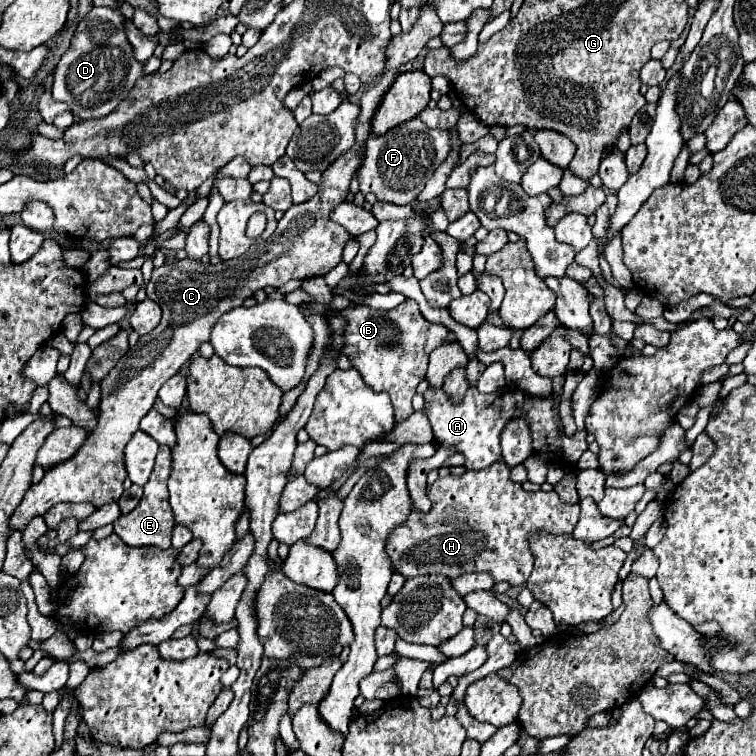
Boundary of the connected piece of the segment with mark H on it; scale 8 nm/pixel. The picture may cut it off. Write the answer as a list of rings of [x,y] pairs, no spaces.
[[[495,462],[483,470],[469,470],[461,478],[445,476],[437,478],[427,486],[427,496],[433,506],[427,514],[419,514],[411,506],[411,514],[403,526],[395,528],[387,536],[387,556],[391,558],[393,572],[405,578],[415,578],[421,574],[441,574],[451,582],[461,574],[469,572],[489,572],[495,582],[509,582],[511,586],[521,586],[527,582],[533,570],[533,556],[529,552],[525,536],[533,530],[543,530],[551,534],[571,534],[579,520],[579,504],[567,504],[557,492],[525,492],[521,484],[509,480],[509,468],[505,462]]]

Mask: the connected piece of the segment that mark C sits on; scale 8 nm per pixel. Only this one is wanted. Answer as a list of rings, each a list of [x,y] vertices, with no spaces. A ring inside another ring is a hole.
[[[431,6],[419,12],[417,22],[409,32],[401,32],[399,36],[391,36],[387,44],[387,66],[383,76],[365,90],[359,102],[359,118],[355,130],[355,148],[347,150],[339,156],[321,176],[319,192],[303,204],[291,206],[285,216],[279,220],[279,226],[271,240],[255,242],[247,254],[239,258],[217,262],[217,264],[201,264],[199,260],[177,260],[173,264],[163,264],[155,268],[151,280],[147,284],[147,298],[155,300],[161,310],[163,318],[159,326],[139,336],[139,342],[129,348],[129,352],[115,364],[115,368],[103,378],[101,382],[101,402],[99,402],[99,426],[89,434],[87,442],[81,450],[67,462],[49,468],[41,482],[33,484],[19,510],[15,510],[15,518],[11,518],[11,534],[15,530],[25,530],[25,526],[35,516],[43,516],[51,506],[59,502],[89,502],[93,506],[103,506],[109,502],[117,502],[123,494],[123,480],[127,476],[125,462],[123,462],[123,446],[131,440],[131,434],[139,428],[143,414],[151,410],[155,404],[157,392],[165,380],[179,372],[183,364],[191,360],[191,356],[199,350],[203,342],[209,342],[211,328],[215,322],[229,310],[243,306],[247,298],[251,298],[257,290],[267,286],[283,286],[291,278],[313,278],[325,276],[341,262],[341,250],[351,238],[347,230],[339,224],[329,224],[329,212],[347,198],[349,182],[361,166],[361,152],[365,148],[367,138],[371,136],[371,120],[377,112],[385,92],[391,88],[395,78],[399,76],[399,68],[421,52],[427,40],[439,36],[439,16]],[[83,498],[105,498],[105,500],[83,500]]]

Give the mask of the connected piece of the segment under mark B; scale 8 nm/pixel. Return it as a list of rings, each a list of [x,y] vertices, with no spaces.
[[[407,300],[393,310],[373,310],[369,306],[357,306],[345,310],[347,330],[343,354],[351,360],[353,368],[363,380],[377,392],[387,392],[395,410],[395,424],[403,422],[411,412],[411,398],[417,384],[425,378],[429,354],[445,342],[449,330],[441,324],[427,322],[415,300]]]

